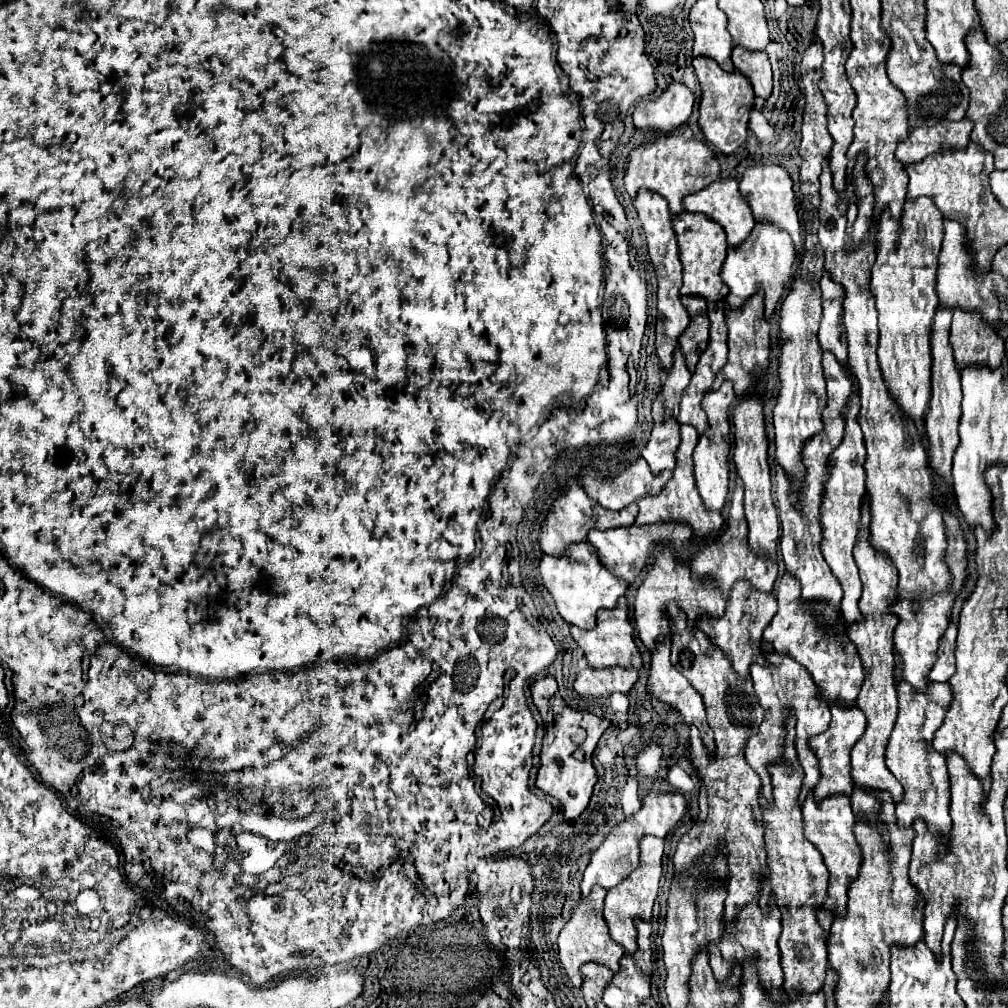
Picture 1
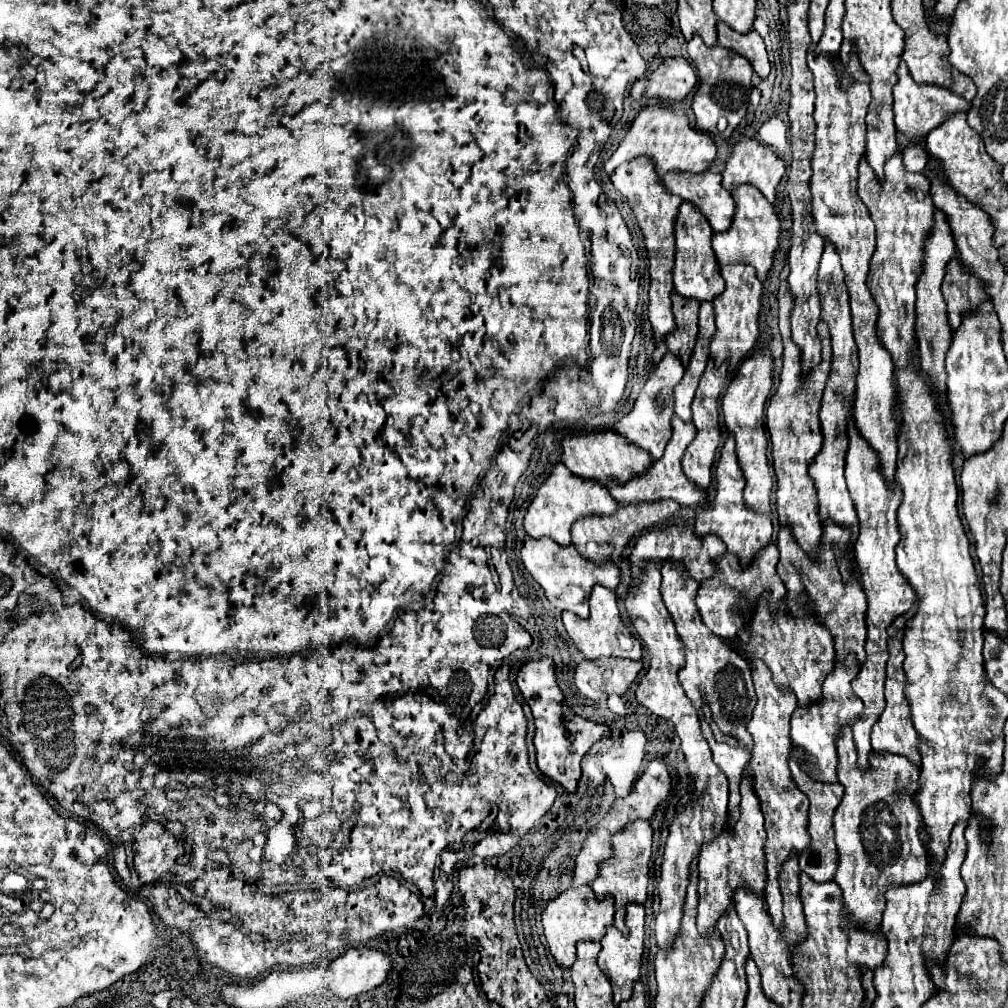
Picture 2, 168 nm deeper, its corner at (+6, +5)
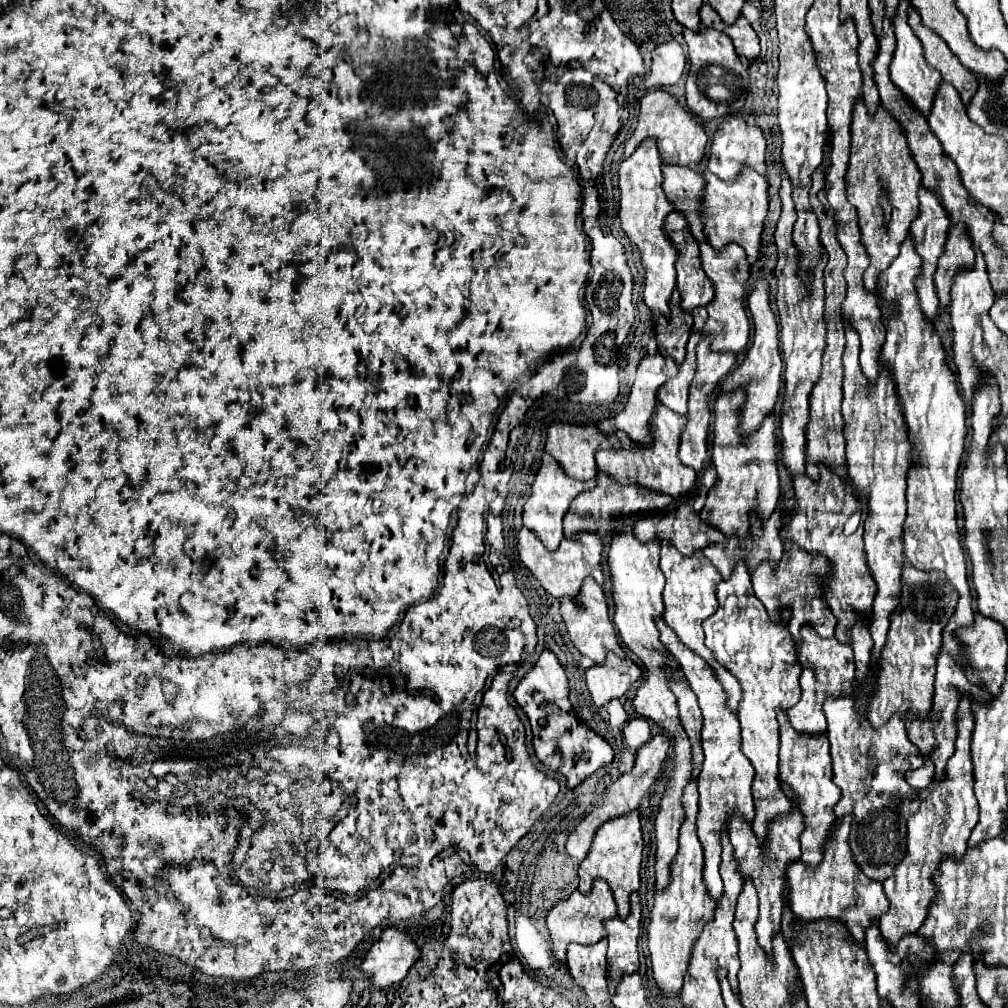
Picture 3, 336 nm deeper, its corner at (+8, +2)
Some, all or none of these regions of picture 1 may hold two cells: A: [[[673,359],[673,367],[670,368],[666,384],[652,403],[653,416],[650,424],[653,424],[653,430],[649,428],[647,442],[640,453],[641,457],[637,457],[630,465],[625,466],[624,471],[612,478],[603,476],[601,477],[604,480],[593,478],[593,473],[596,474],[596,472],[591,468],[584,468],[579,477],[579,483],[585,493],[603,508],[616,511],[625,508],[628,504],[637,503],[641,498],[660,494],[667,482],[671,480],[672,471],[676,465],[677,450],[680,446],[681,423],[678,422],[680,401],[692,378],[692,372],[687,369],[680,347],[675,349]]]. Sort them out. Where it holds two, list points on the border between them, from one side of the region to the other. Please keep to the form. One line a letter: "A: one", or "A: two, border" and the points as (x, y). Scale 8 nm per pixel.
A: two, border (641, 457), (646, 462), (648, 468), (655, 474), (665, 469), (671, 471)

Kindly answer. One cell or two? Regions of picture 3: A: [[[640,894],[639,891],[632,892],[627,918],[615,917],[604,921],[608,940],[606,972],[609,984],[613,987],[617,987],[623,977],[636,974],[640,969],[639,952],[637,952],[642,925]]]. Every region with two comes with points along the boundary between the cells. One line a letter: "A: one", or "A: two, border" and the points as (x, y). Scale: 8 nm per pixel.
A: one

